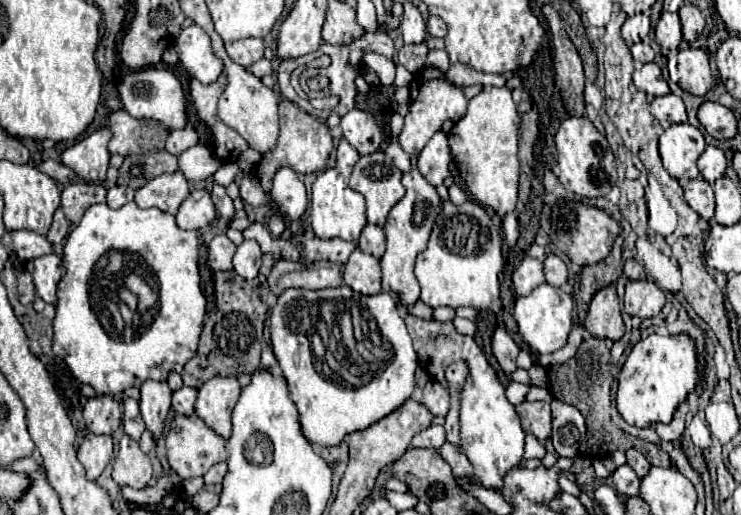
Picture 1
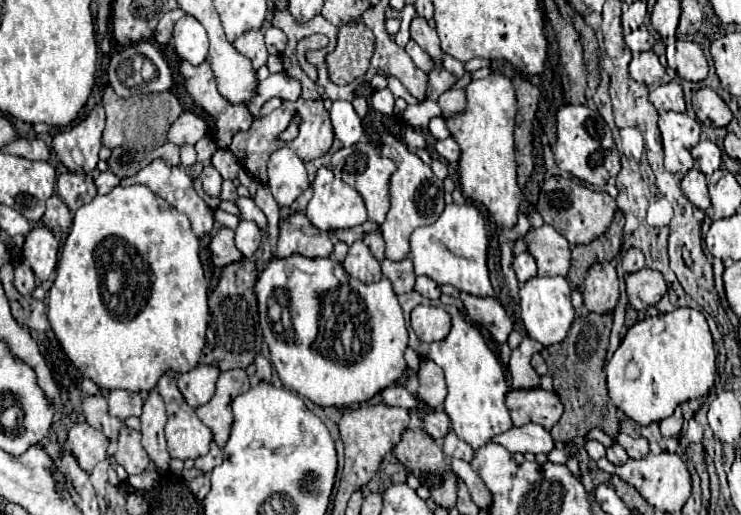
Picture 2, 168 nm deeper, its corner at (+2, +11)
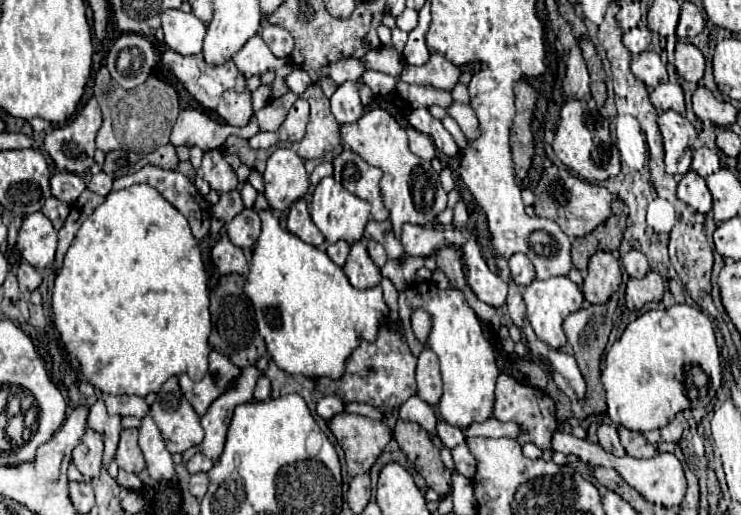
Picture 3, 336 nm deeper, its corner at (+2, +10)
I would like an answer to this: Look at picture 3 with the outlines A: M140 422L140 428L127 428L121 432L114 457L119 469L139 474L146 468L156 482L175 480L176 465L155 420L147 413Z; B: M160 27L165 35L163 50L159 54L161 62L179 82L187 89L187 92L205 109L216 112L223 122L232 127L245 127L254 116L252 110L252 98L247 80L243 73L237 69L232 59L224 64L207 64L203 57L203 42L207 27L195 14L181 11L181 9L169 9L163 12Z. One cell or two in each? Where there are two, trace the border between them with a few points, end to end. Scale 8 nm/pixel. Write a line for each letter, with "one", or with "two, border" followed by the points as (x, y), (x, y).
A: two, border (138, 429), (137, 445), (144, 457), (146, 467)
B: two, border (165, 48), (172, 49), (182, 55), (201, 53)

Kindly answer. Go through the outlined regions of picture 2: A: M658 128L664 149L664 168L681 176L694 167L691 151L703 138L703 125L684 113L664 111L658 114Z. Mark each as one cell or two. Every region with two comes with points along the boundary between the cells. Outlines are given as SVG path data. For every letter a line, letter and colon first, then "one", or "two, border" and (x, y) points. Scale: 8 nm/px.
A: one

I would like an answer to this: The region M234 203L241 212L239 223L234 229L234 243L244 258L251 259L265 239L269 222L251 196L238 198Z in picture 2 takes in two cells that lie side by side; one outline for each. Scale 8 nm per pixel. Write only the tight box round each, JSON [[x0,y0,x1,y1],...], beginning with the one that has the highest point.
[[234,196,269,232],[234,218,265,259]]

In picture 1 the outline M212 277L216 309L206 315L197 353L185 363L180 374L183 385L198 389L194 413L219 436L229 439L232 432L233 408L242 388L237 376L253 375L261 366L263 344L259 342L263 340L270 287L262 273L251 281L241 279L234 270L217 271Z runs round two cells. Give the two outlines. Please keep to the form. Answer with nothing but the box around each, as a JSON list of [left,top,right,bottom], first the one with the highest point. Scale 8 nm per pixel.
[[181,270,269,389],[194,376,241,438]]

